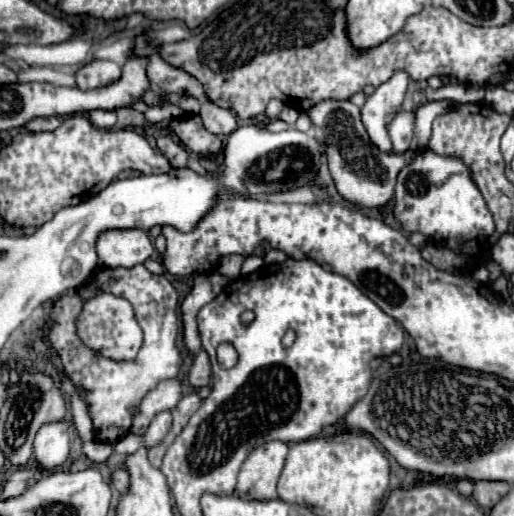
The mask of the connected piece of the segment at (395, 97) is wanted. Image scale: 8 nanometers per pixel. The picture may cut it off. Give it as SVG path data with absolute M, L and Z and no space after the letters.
M396 71L388 81L376 87L376 91L366 99L362 107L362 123L372 143L376 143L380 151L388 151L388 153L392 151L392 143L388 139L388 129L386 129L388 115L400 109L408 83L410 83L410 75L406 71Z

